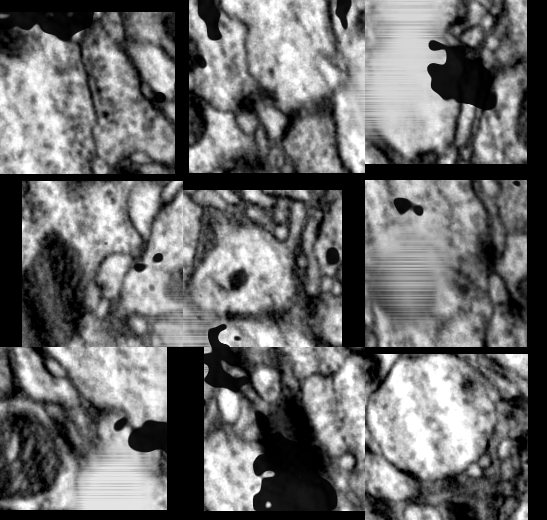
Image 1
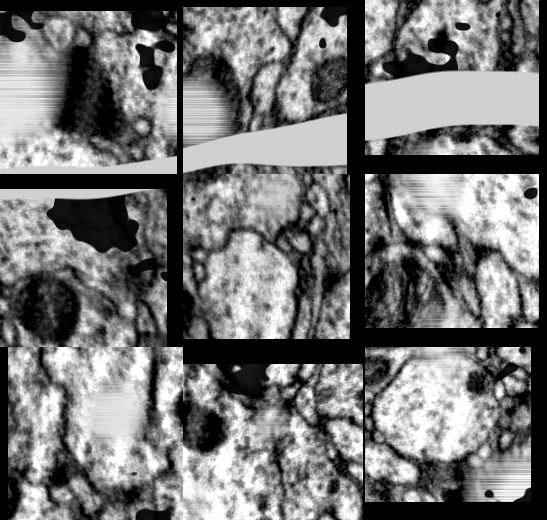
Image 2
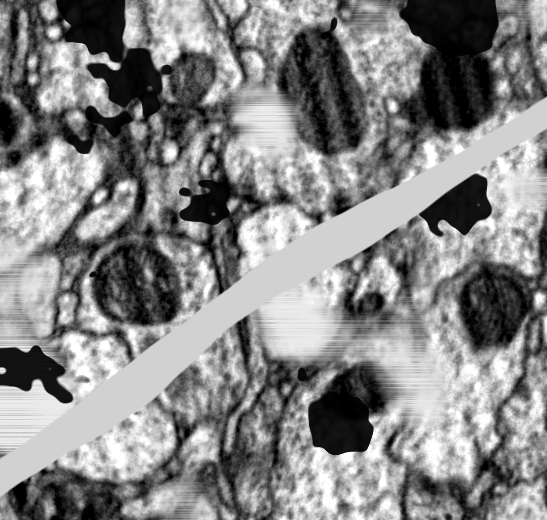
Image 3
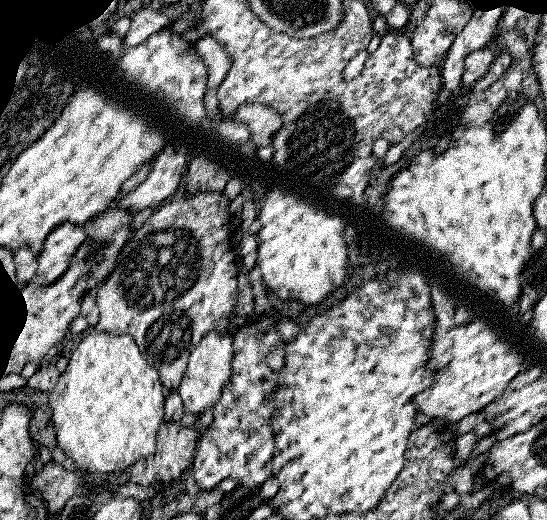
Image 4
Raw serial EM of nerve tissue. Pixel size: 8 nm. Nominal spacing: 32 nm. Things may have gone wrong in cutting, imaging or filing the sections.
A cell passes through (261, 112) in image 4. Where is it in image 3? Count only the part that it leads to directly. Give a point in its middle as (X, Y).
(252, 61)

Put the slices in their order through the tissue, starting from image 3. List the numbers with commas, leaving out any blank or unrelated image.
3, 2, 1, 4

